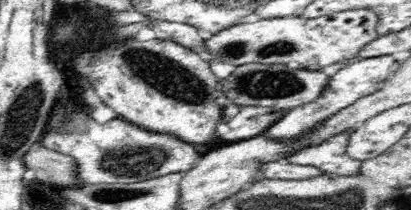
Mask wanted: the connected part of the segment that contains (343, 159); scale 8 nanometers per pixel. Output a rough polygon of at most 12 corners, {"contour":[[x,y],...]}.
{"contour":[[352,131],[302,149],[287,160],[336,176],[359,176],[347,155]]}

